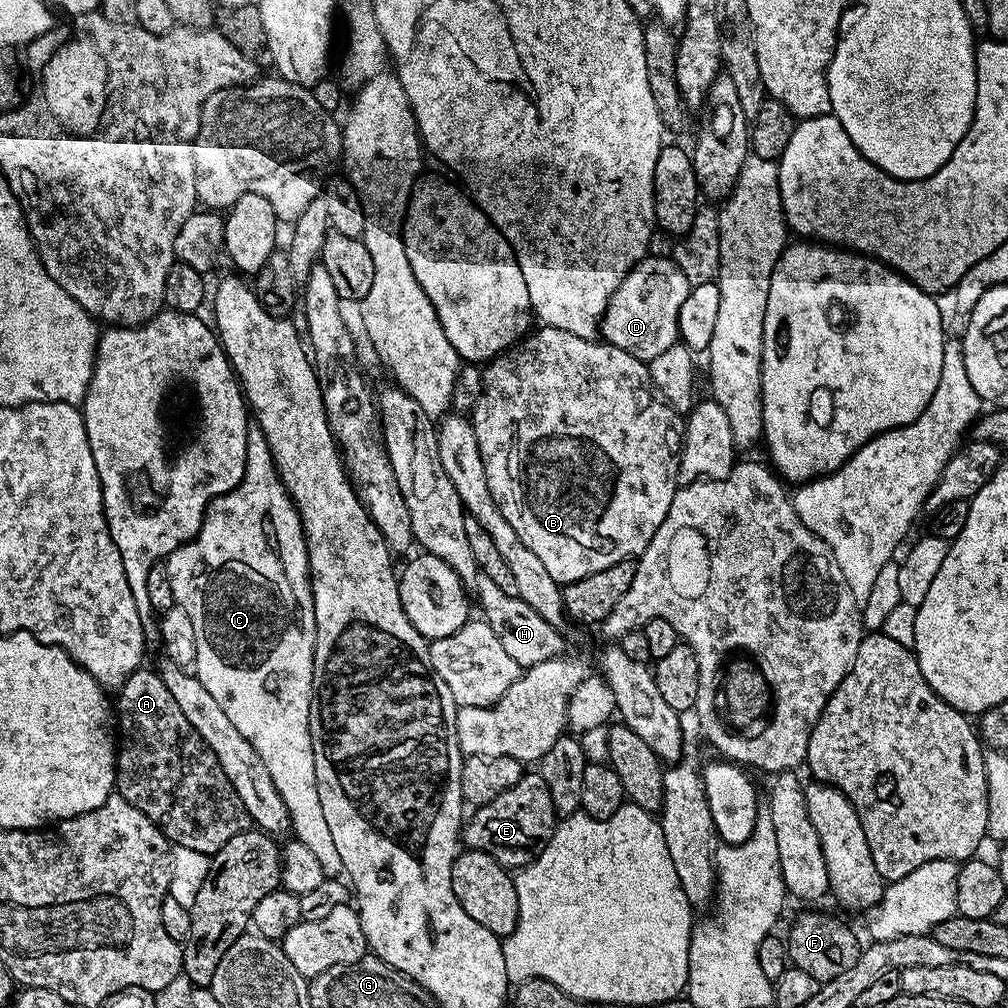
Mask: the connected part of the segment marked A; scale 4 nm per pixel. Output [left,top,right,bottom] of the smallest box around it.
[114,666,249,854]

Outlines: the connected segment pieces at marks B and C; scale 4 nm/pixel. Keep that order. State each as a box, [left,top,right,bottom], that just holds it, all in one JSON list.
[[470,326,684,586],[166,426,344,877]]

